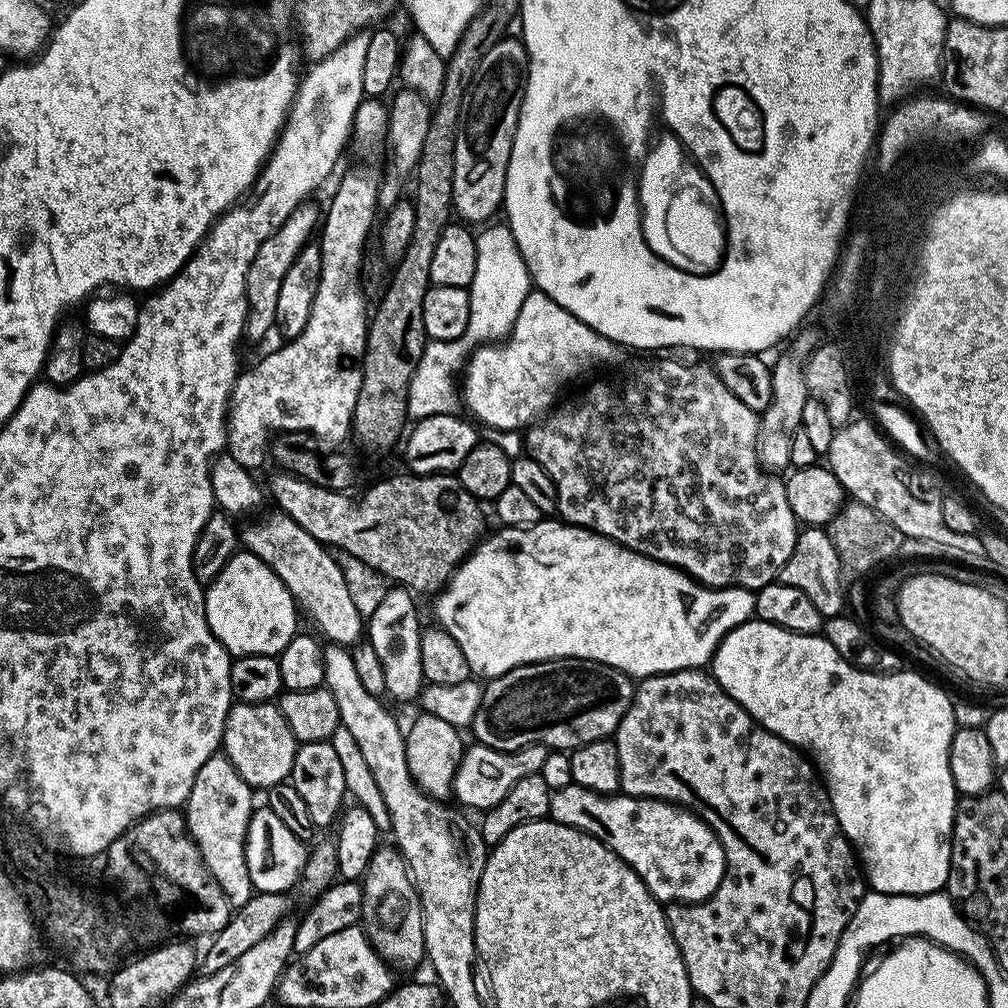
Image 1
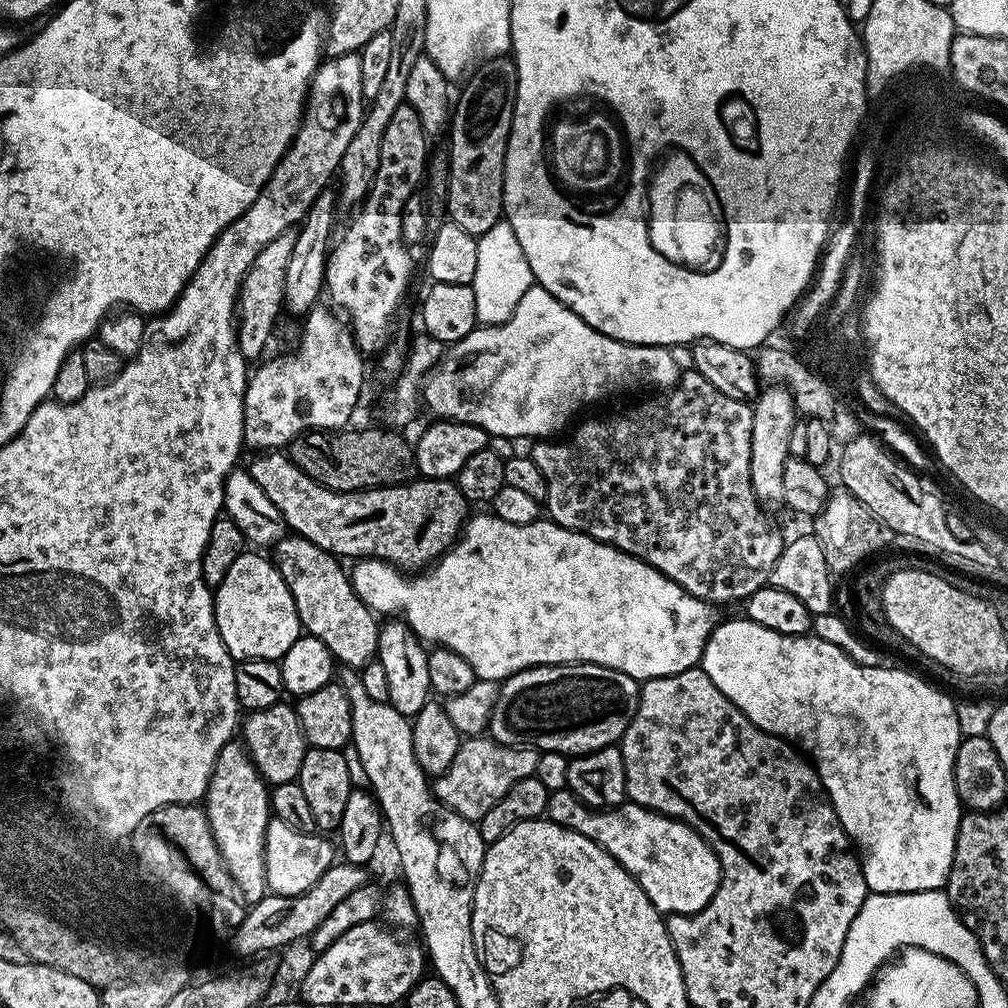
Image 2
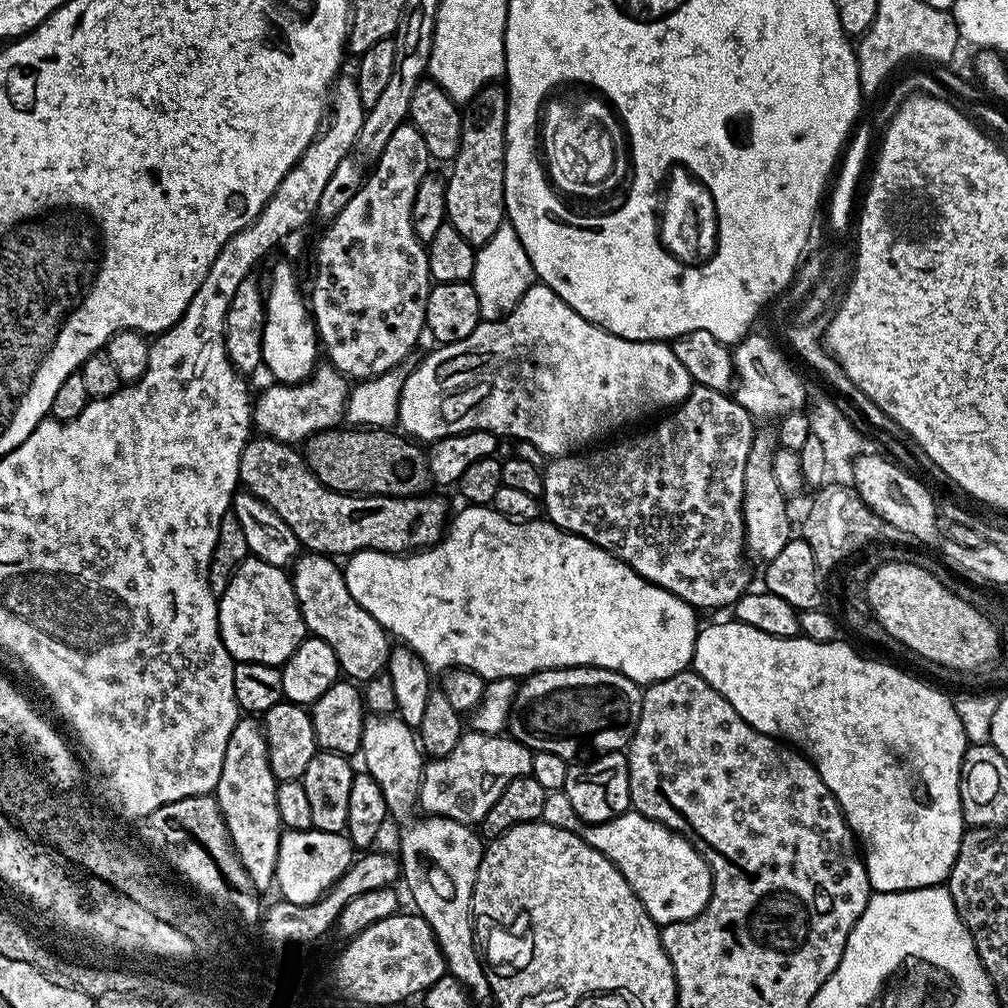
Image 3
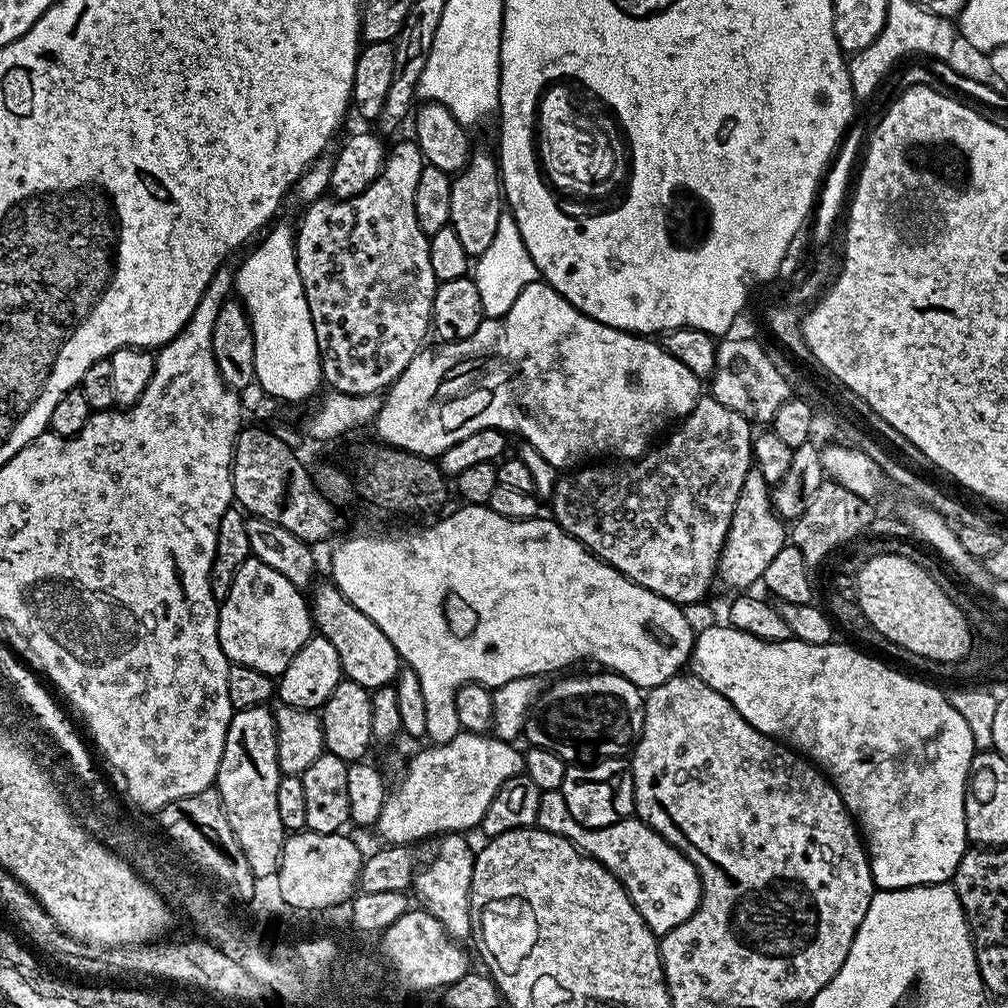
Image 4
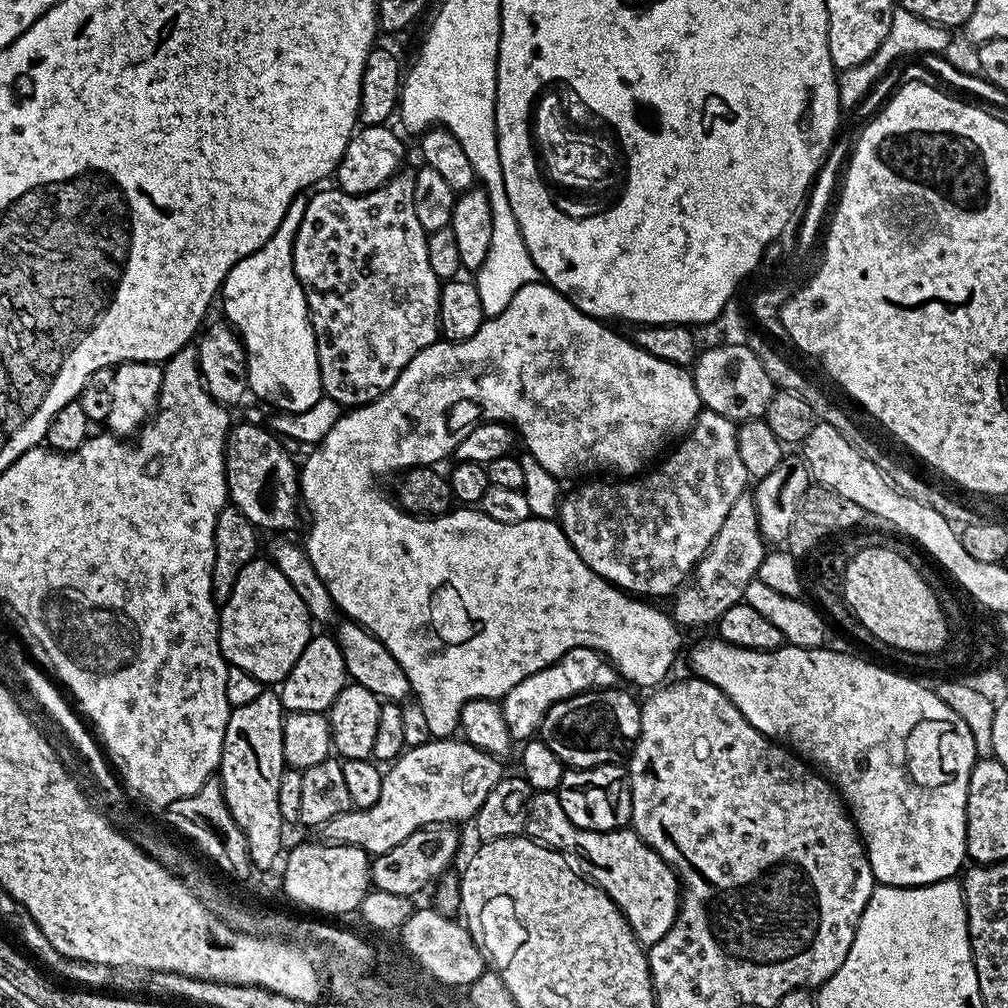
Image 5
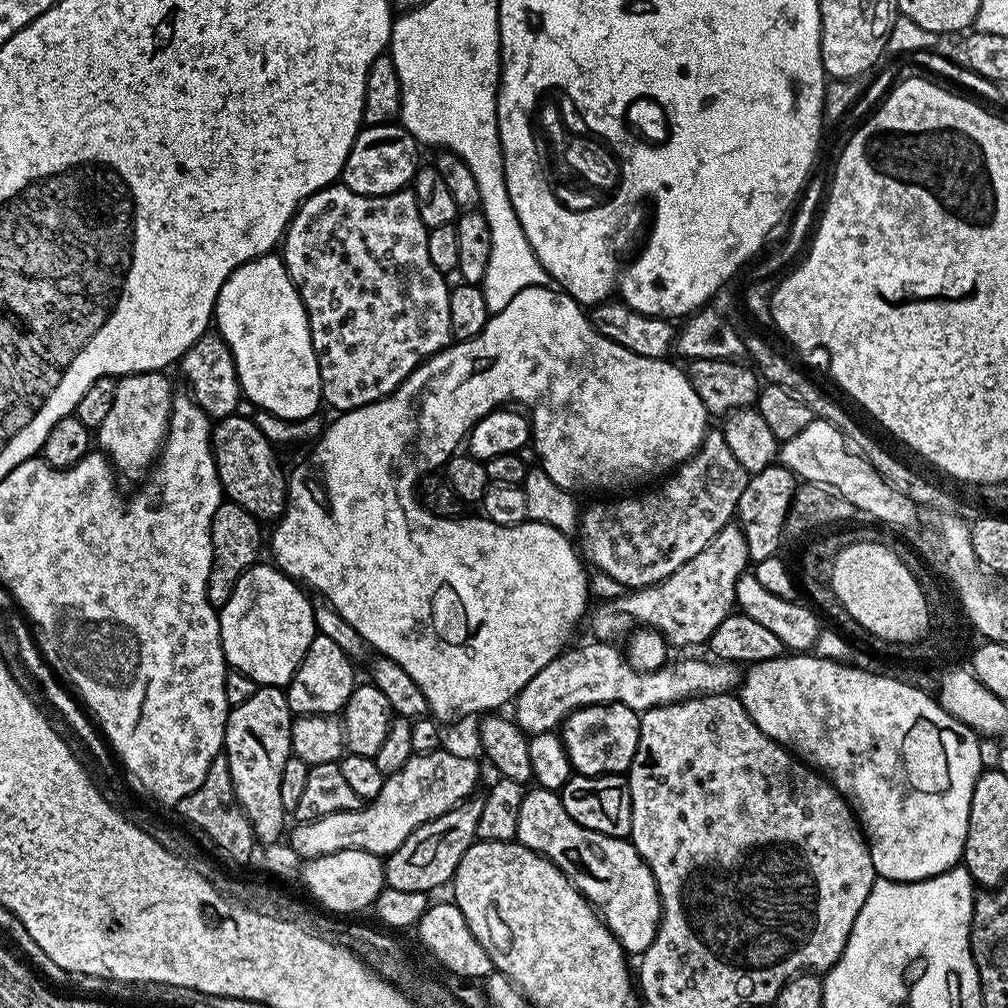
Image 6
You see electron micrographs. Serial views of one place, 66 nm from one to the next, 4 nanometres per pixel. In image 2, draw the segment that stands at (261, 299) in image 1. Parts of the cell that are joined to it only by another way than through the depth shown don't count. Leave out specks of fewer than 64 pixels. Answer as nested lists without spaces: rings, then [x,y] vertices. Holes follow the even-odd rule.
[[[289,230],[278,234],[270,246],[258,253],[258,258],[250,262],[246,278],[242,278],[240,293],[236,299],[236,345],[245,360],[256,362],[268,348],[268,339],[276,328],[276,319],[284,308],[284,291],[286,290],[286,265],[290,262],[290,253],[294,251],[295,231]]]

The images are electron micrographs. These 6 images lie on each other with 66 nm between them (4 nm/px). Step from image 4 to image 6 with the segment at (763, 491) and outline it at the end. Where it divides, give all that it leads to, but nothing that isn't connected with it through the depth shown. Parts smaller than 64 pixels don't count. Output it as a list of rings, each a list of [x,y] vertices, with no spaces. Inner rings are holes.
[[[730,522],[718,530],[716,537],[701,552],[694,554],[686,566],[678,566],[670,578],[651,584],[649,588],[625,591],[615,600],[600,602],[597,608],[595,605],[590,612],[592,632],[596,635],[593,637],[597,641],[608,642],[616,638],[612,636],[623,637],[629,630],[643,626],[659,632],[672,646],[703,645],[712,637],[714,630],[722,626],[722,618],[731,616],[736,608],[735,584],[749,564],[744,532],[739,523]]]

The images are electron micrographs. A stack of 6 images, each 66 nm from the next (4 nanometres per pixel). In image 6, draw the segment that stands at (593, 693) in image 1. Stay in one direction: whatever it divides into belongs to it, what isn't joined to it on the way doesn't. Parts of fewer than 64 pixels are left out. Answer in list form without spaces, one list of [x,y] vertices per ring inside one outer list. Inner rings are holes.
[[[595,704],[574,710],[565,716],[558,735],[572,764],[573,773],[582,776],[624,774],[632,767],[638,750],[640,716],[630,706],[621,704]]]

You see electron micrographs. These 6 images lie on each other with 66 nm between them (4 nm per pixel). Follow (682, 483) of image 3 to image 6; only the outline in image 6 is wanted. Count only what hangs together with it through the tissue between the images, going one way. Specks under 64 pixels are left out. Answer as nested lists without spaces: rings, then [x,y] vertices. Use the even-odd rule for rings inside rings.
[[[724,436],[720,440],[704,440],[699,450],[679,465],[661,488],[653,492],[644,492],[641,496],[624,494],[621,500],[592,504],[585,512],[583,509],[578,516],[578,544],[587,563],[591,567],[593,564],[596,570],[614,578],[614,582],[628,590],[649,588],[651,584],[670,578],[678,566],[686,566],[686,562],[701,552],[716,537],[718,530],[725,528],[735,517],[742,490],[748,484],[749,473],[744,471],[738,458],[734,458],[730,446],[722,446],[722,442],[726,442]]]

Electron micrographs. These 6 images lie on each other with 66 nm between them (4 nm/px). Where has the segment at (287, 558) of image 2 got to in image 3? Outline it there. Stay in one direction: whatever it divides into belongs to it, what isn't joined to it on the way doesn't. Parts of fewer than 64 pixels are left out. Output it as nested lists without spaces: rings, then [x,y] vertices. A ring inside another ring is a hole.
[[[305,551],[296,556],[291,565],[290,579],[292,589],[296,592],[296,601],[304,619],[305,629],[311,635],[317,636],[322,642],[326,642],[326,646],[330,646],[330,650],[334,650],[334,658],[338,658],[340,671],[347,679],[353,682],[367,682],[379,672],[387,669],[390,651],[389,633],[385,632],[383,626],[369,612],[362,610],[362,606],[358,606],[358,602],[354,602],[350,590],[346,590],[346,578],[341,565],[333,557],[319,552]]]

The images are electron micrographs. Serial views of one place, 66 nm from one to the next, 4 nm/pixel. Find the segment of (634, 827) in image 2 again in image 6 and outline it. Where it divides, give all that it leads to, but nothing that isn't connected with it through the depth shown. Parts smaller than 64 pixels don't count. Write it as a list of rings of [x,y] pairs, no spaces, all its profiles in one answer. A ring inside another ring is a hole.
[[[532,786],[522,798],[516,840],[554,862],[570,878],[588,903],[615,934],[625,953],[642,954],[654,942],[660,925],[660,895],[654,874],[638,854],[631,839],[607,836],[576,824],[562,806],[559,795],[548,788]]]

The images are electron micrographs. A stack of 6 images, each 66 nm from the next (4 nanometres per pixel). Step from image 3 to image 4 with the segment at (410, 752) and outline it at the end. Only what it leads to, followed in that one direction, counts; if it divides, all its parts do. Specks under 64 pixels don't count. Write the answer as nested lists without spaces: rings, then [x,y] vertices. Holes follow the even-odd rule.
[[[444,834],[439,837],[436,857],[428,865],[421,867],[414,876],[414,892],[420,895],[423,911],[434,914],[438,922],[447,930],[449,936],[457,942],[474,932],[474,917],[470,902],[470,882],[474,874],[474,848],[464,841],[460,834]]]

